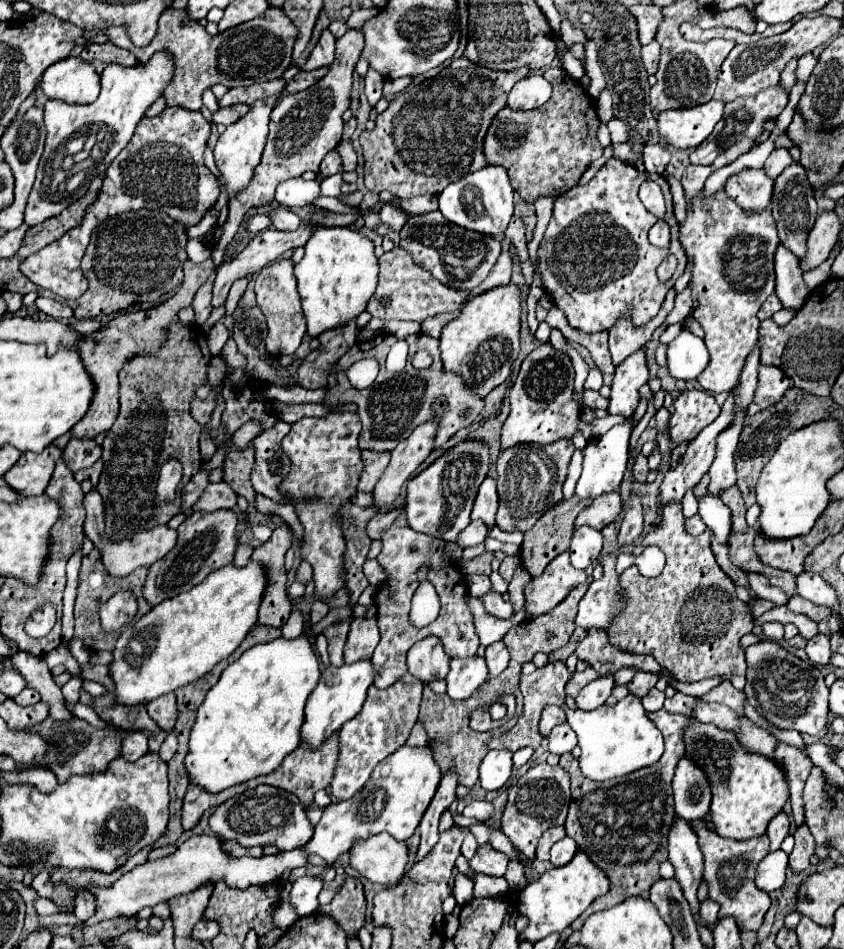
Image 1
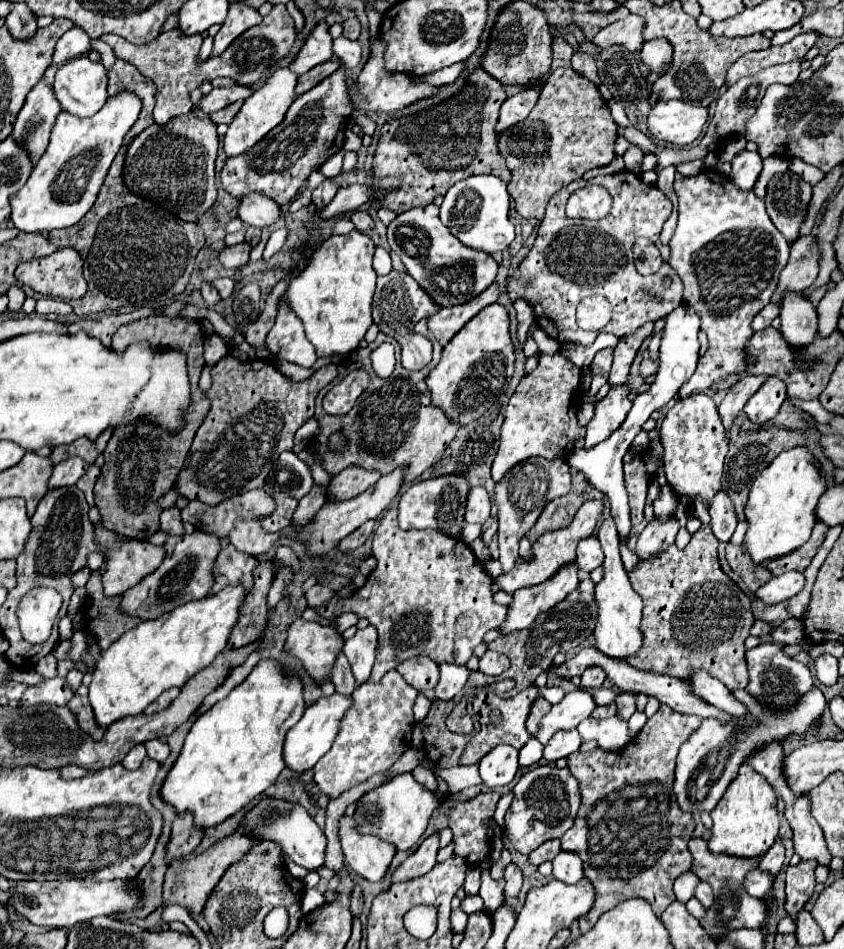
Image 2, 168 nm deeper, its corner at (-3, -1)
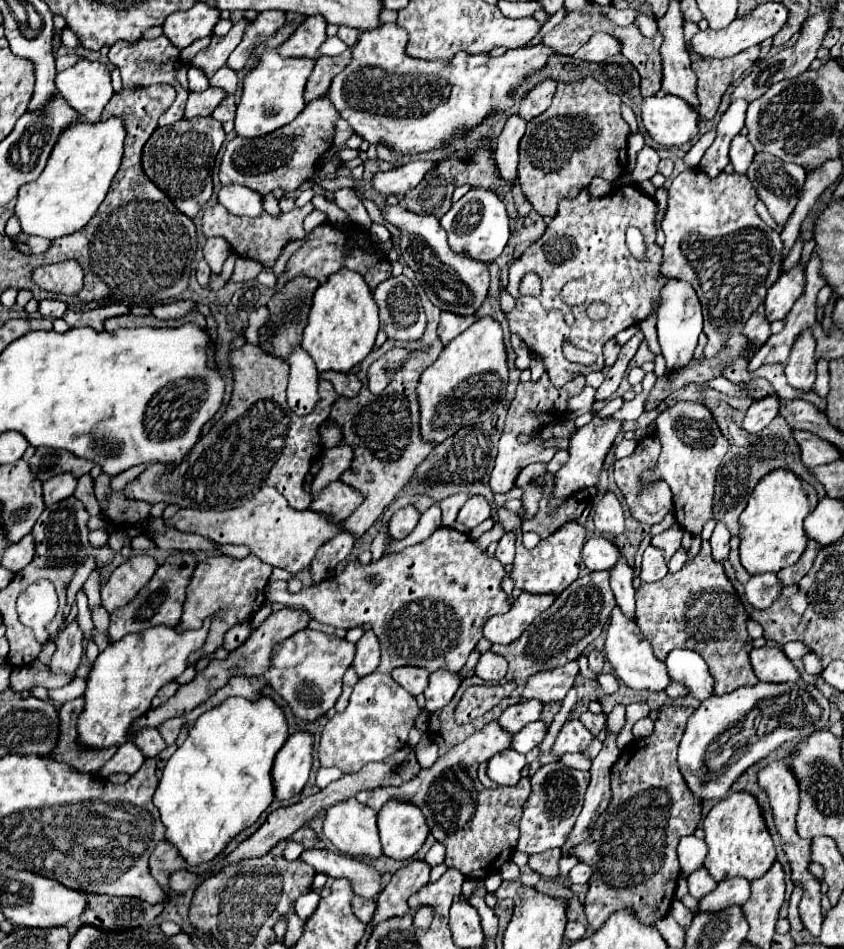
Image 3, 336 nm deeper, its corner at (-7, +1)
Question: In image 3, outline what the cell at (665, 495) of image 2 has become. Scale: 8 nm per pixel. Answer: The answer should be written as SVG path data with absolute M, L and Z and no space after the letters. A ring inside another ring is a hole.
M675 522L673 528L669 528L667 532L659 534L659 536L655 536L655 538L651 540L651 546L661 548L663 554L665 554L665 564L669 564L671 556L681 548L681 538L683 538L683 532L681 532L681 528L679 528L677 522Z

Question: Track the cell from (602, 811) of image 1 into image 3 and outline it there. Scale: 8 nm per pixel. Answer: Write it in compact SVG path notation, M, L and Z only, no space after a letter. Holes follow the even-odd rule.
M663 706L659 712L659 720L655 722L653 734L645 738L645 746L643 740L635 740L633 744L629 744L629 754L625 750L611 770L613 802L609 810L599 816L599 822L591 838L587 838L587 842L583 842L579 850L571 852L593 868L589 892L585 898L585 914L593 930L599 930L607 922L607 918L617 910L633 910L639 922L651 926L655 924L655 920L663 918L671 908L675 884L681 874L677 860L677 842L683 836L693 834L701 820L701 800L693 796L677 768L677 746L681 742L689 714L693 714L693 708Z

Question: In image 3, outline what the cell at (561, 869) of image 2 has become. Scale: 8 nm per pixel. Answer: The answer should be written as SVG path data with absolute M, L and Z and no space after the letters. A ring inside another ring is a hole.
M581 862L581 864L577 864L577 866L569 872L569 878L571 878L573 884L587 884L589 878L591 878L591 874L593 874L591 866L587 866L585 862Z

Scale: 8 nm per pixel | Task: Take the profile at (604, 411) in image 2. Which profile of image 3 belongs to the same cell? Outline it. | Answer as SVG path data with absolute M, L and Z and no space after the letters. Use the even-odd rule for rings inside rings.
M593 418L587 426L579 428L571 436L569 462L565 466L561 466L561 470L555 472L555 476L553 476L553 492L551 492L551 500L549 500L549 514L555 508L559 508L569 496L577 494L579 490L587 490L589 486L593 486L599 480L599 472L603 468L605 454L613 446L613 440L619 434L619 430L621 430L621 422L617 422L613 418Z

